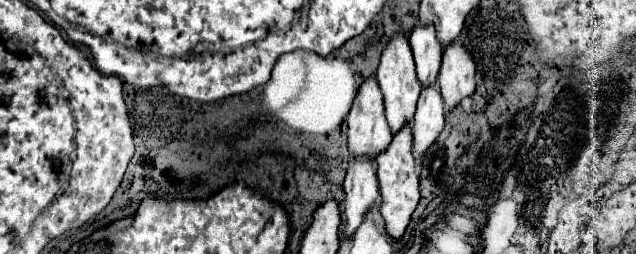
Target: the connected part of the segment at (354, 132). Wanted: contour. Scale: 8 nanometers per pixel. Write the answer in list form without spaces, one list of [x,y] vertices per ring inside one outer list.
[[[375,76],[367,78],[359,86],[359,92],[353,100],[353,106],[351,106],[351,112],[347,118],[347,124],[349,124],[349,152],[351,152],[351,156],[375,158],[375,154],[385,150],[387,144],[391,142],[393,134],[391,134],[391,128],[387,124],[387,118],[383,116],[383,96],[379,92],[379,86],[375,84]]]

